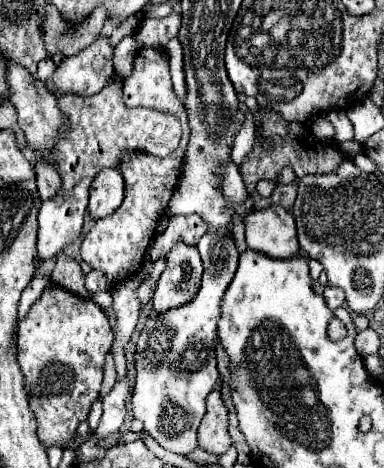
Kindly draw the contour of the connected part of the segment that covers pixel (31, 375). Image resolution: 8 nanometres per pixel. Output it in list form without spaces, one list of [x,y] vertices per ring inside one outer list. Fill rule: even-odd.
[[[48,284],[42,296],[32,304],[28,316],[18,326],[18,364],[24,374],[24,388],[28,392],[28,404],[38,422],[38,436],[42,446],[48,450],[52,446],[66,448],[66,444],[76,436],[76,428],[86,420],[92,402],[100,396],[104,358],[110,352],[112,328],[98,304],[80,298],[58,284]]]

